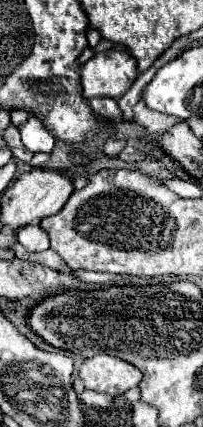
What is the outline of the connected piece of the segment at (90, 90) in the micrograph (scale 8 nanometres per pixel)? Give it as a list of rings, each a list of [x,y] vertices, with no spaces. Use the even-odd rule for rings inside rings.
[[[124,49],[96,53],[80,71],[84,97],[122,97],[138,77],[136,59]]]

